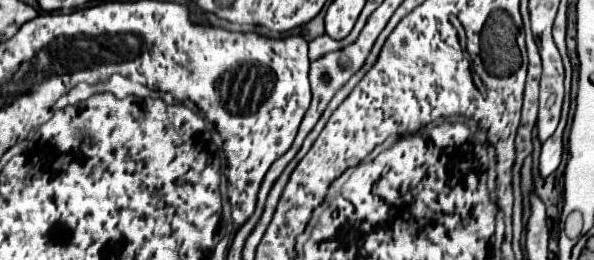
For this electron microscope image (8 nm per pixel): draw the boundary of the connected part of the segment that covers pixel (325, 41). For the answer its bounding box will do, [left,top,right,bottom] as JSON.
[308,24,362,60]

